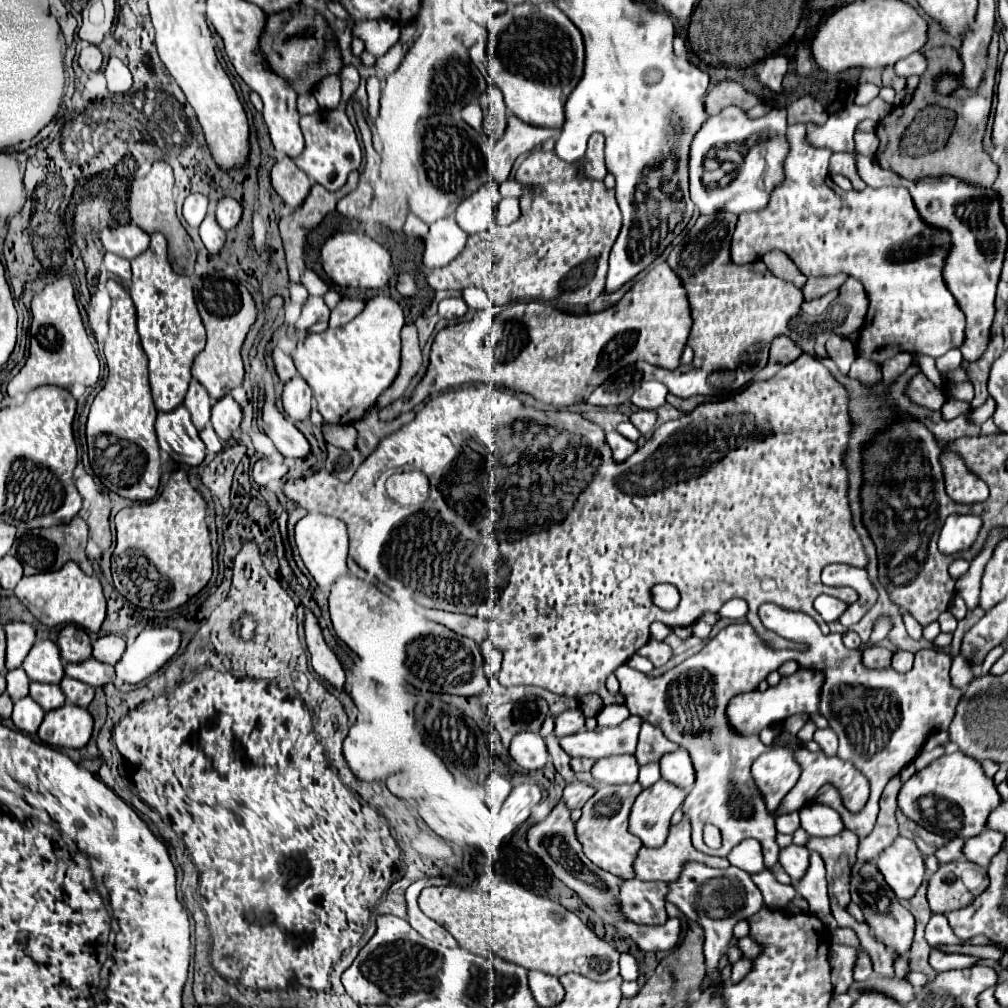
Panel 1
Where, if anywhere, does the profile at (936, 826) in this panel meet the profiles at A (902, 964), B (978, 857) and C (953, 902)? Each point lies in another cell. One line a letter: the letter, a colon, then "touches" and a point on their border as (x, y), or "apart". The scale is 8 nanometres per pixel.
A: apart
B: touches (975, 835)
C: apart

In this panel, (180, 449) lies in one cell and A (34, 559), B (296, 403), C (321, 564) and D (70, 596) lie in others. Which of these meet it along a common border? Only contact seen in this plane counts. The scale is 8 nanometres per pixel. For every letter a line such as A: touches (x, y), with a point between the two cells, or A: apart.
A: apart
B: apart
C: apart
D: apart

